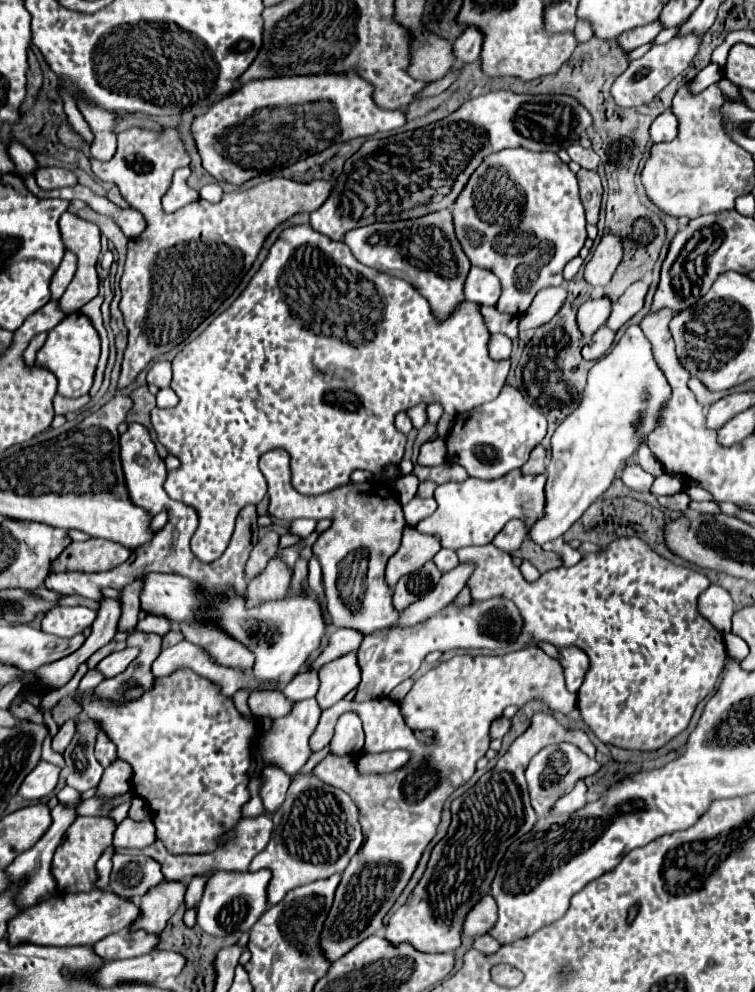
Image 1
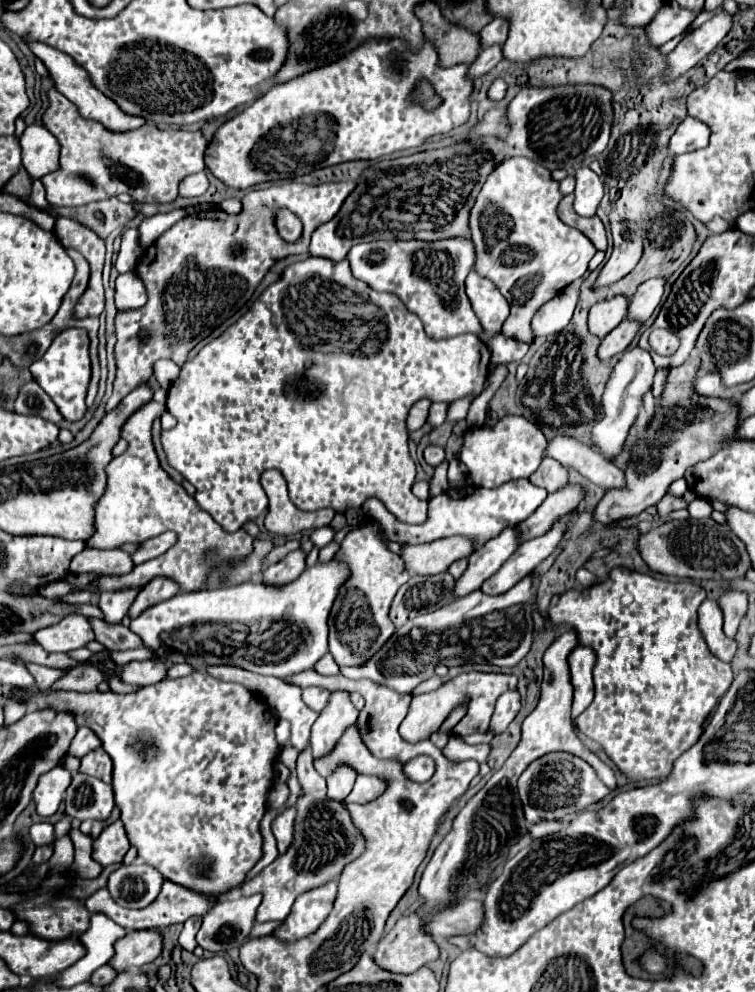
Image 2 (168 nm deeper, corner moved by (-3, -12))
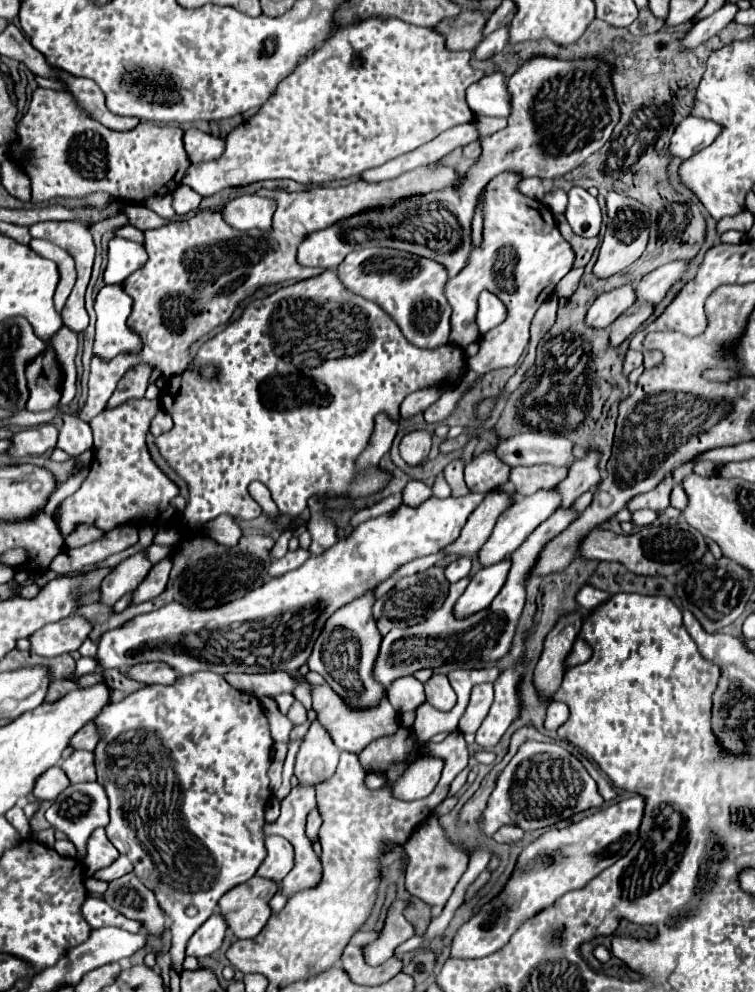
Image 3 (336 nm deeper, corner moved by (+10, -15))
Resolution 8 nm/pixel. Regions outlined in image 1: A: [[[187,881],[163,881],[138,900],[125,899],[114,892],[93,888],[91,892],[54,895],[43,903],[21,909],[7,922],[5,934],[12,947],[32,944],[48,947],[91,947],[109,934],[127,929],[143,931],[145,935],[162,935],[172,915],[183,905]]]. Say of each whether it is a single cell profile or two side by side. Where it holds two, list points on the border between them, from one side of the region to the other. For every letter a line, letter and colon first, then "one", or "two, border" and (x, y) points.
A: two, border (137, 901), (139, 914), (127, 929)

